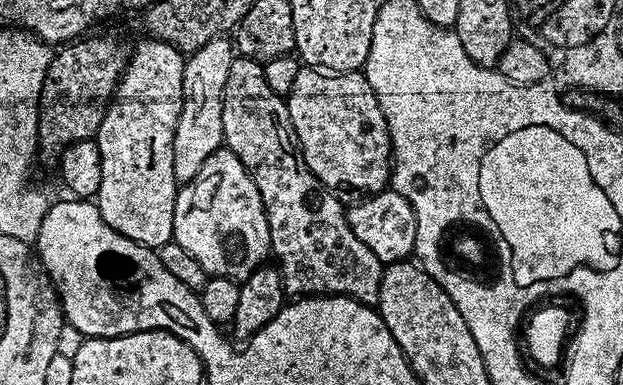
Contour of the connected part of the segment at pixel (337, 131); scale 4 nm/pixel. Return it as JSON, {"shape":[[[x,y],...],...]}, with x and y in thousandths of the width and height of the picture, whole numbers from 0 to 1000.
{"shape":[[[494,171],[464,234],[462,319],[480,403],[522,488],[570,525],[618,496],[629,462],[629,361],[613,275],[583,184],[522,192]]]}

